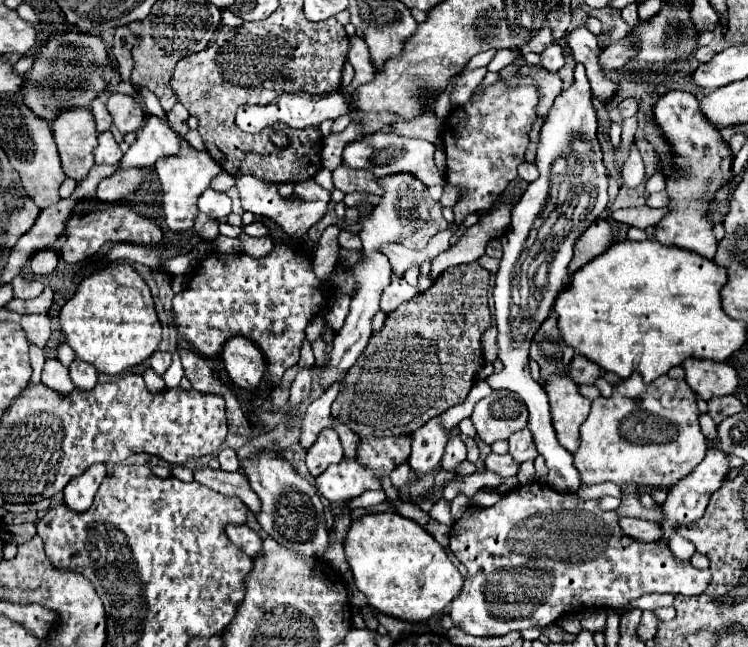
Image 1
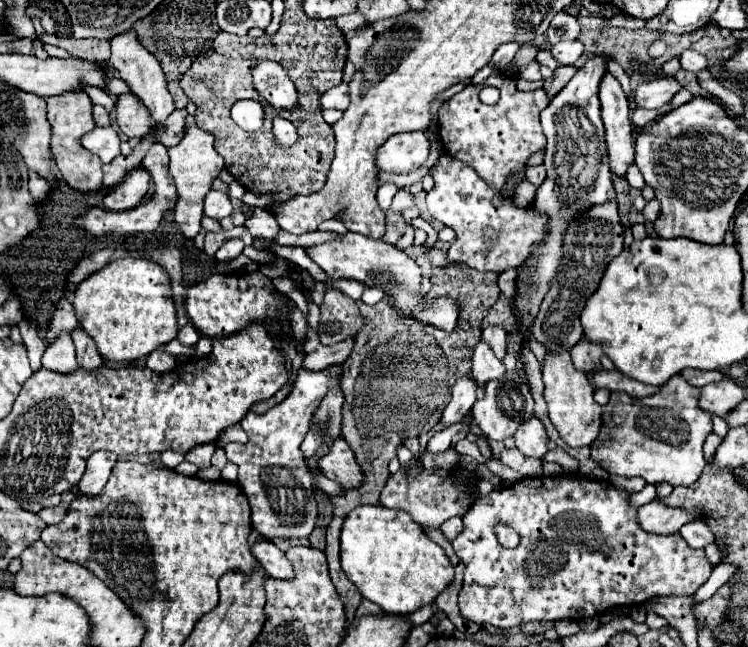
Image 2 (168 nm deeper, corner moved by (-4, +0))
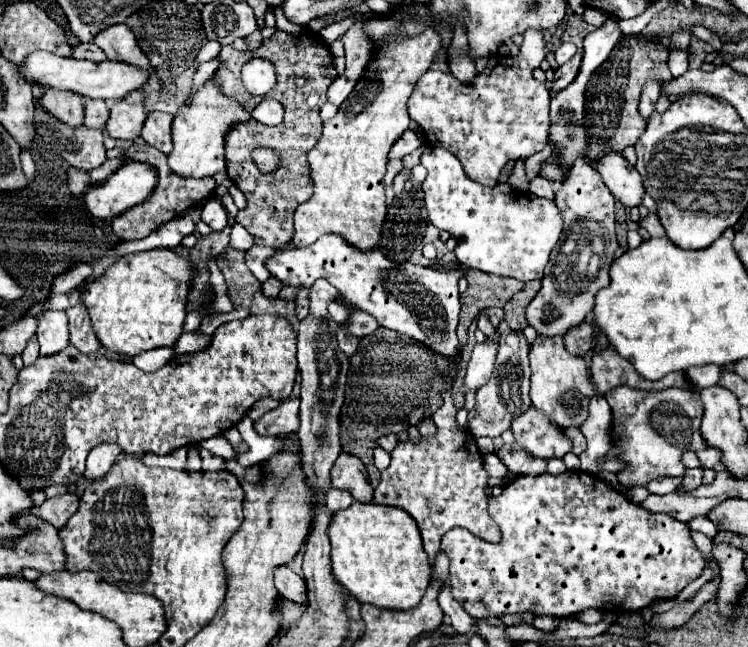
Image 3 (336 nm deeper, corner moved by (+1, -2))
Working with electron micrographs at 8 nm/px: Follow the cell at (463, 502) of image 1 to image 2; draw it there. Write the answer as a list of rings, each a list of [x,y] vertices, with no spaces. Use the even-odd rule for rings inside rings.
[[[450,518],[440,526],[442,534],[446,536],[446,540],[454,540],[458,536],[458,532],[462,532],[462,518]]]

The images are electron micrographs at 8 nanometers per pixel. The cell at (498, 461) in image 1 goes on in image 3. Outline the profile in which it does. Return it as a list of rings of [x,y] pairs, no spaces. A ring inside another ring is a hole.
[[[511,444],[511,446],[501,446],[497,452],[499,460],[515,474],[515,476],[539,476],[545,472],[547,462],[541,458],[533,458],[527,454],[521,446]]]

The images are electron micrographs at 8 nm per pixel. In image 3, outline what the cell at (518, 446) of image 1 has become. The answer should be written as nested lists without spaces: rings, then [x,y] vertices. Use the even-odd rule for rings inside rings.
[[[529,408],[525,414],[517,416],[511,430],[517,444],[521,444],[531,456],[543,460],[561,458],[571,450],[571,442],[563,436],[563,432],[535,408]]]

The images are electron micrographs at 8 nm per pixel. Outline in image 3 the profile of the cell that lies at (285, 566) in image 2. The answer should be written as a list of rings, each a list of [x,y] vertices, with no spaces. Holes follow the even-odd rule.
[[[289,566],[275,568],[275,586],[281,596],[293,600],[293,602],[307,602],[305,596],[305,582],[301,576],[297,576]]]

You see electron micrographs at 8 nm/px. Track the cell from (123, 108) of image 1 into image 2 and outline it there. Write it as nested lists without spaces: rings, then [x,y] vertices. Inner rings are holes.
[[[134,94],[118,96],[116,122],[128,138],[144,138],[154,124],[150,112]]]

